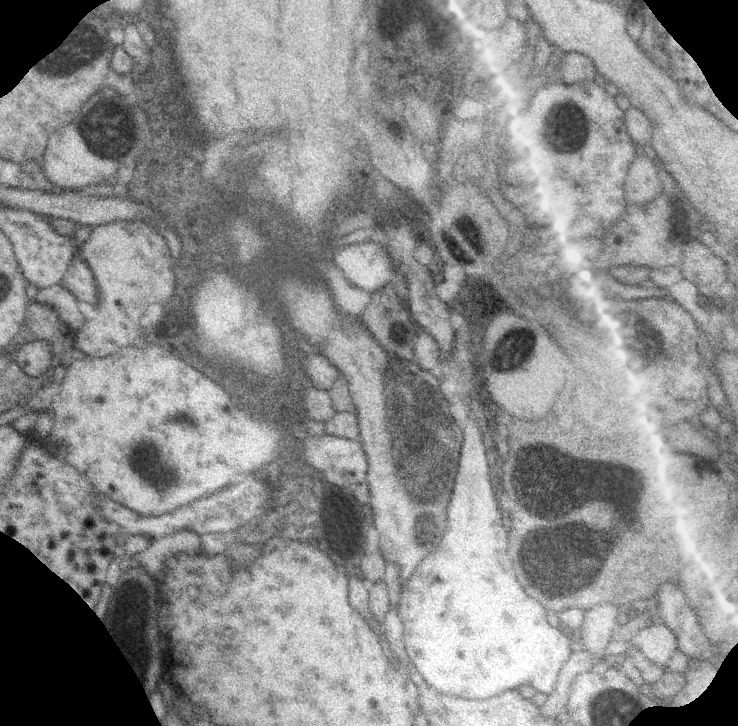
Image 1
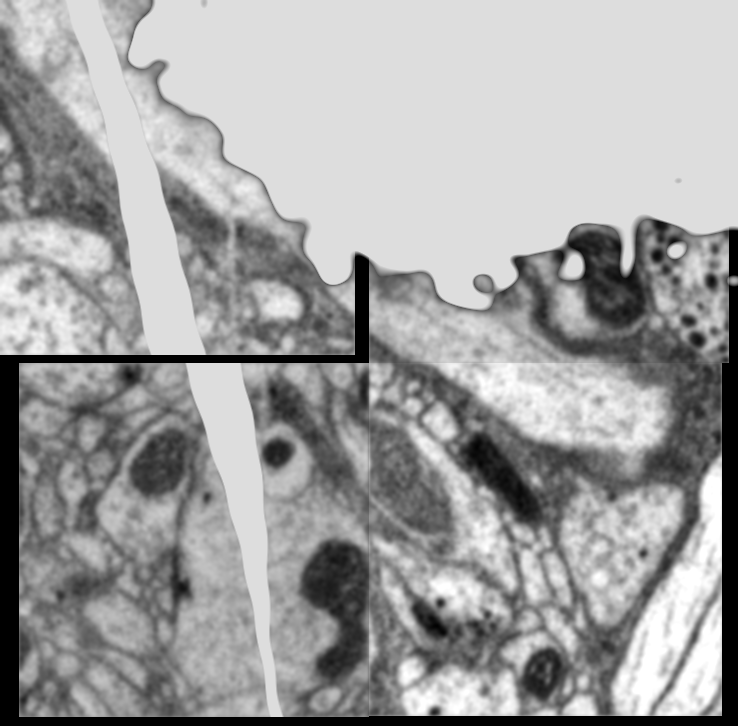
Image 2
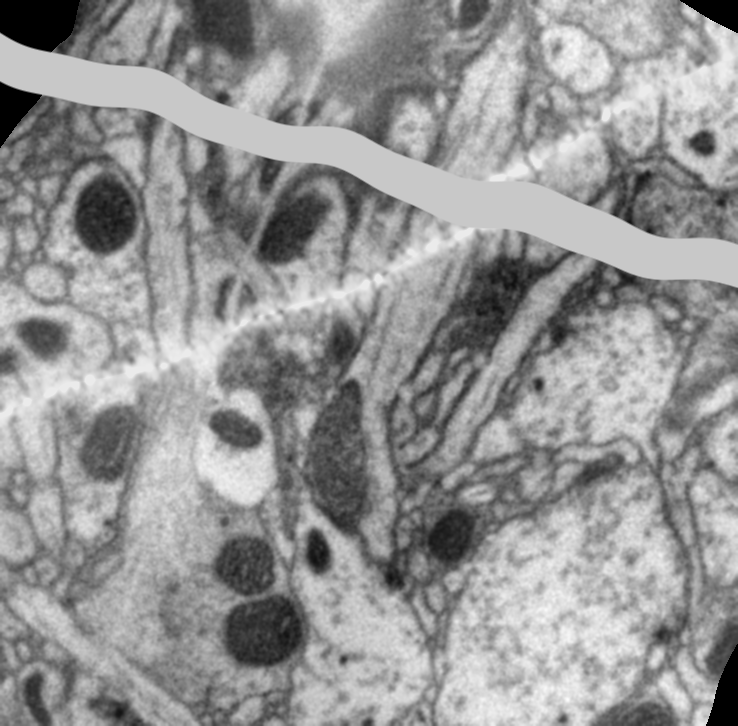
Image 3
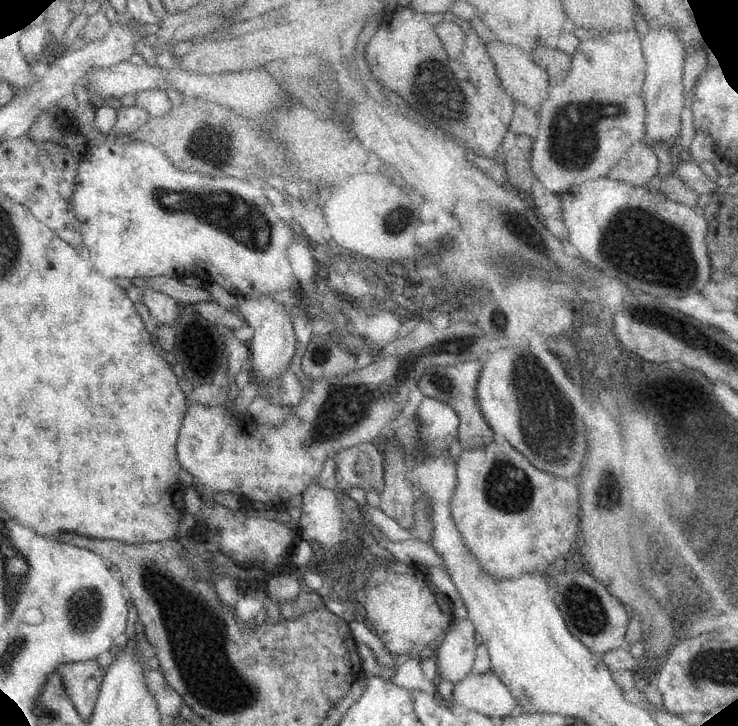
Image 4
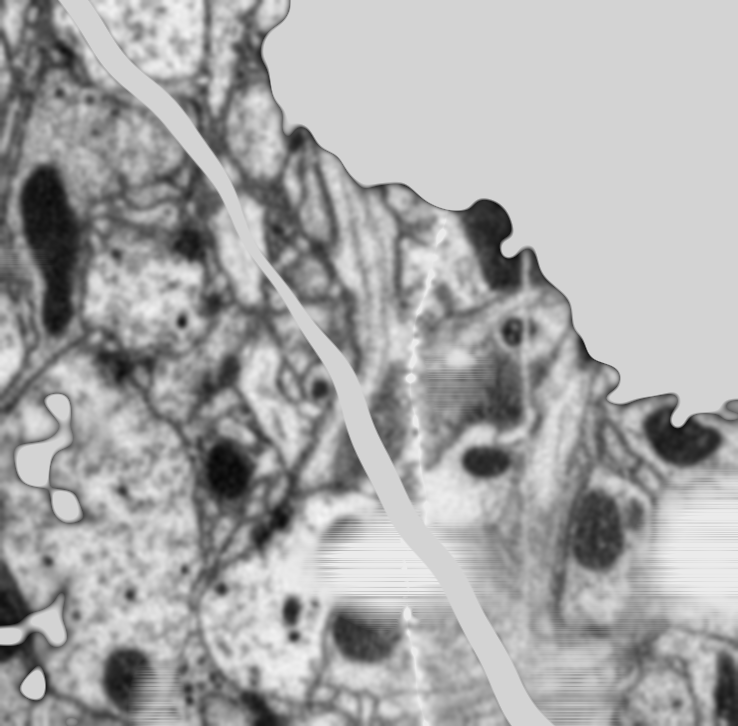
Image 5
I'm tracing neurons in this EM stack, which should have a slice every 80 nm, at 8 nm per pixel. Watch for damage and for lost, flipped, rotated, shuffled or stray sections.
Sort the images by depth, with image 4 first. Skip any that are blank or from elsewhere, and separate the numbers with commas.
4, 5, 3, 1, 2

